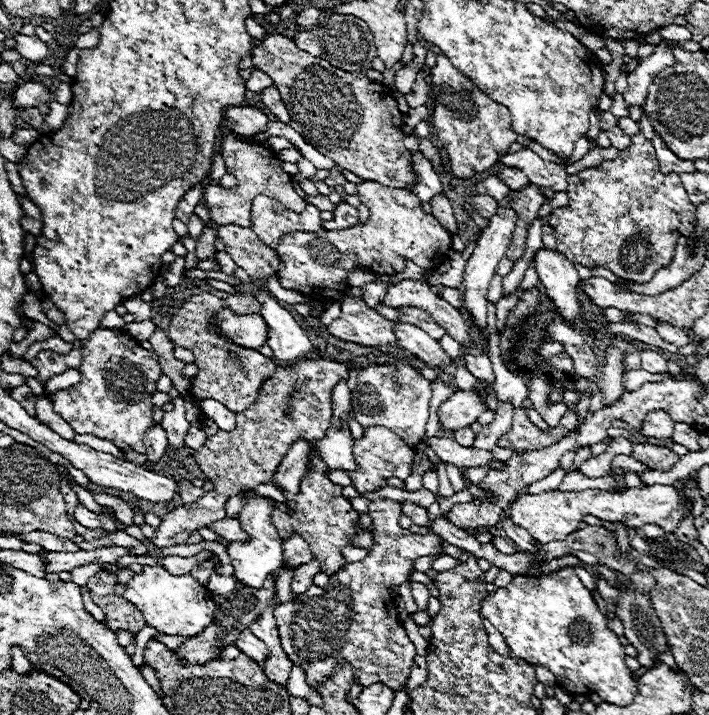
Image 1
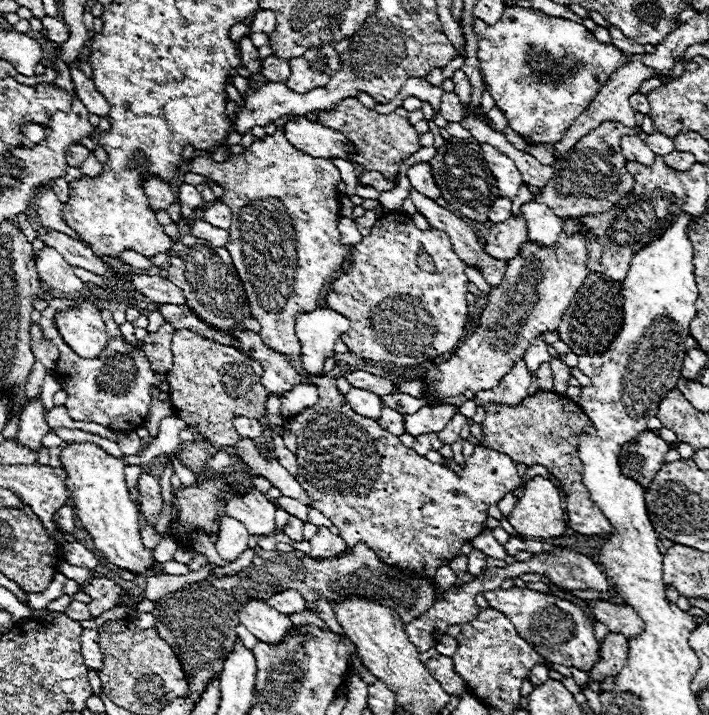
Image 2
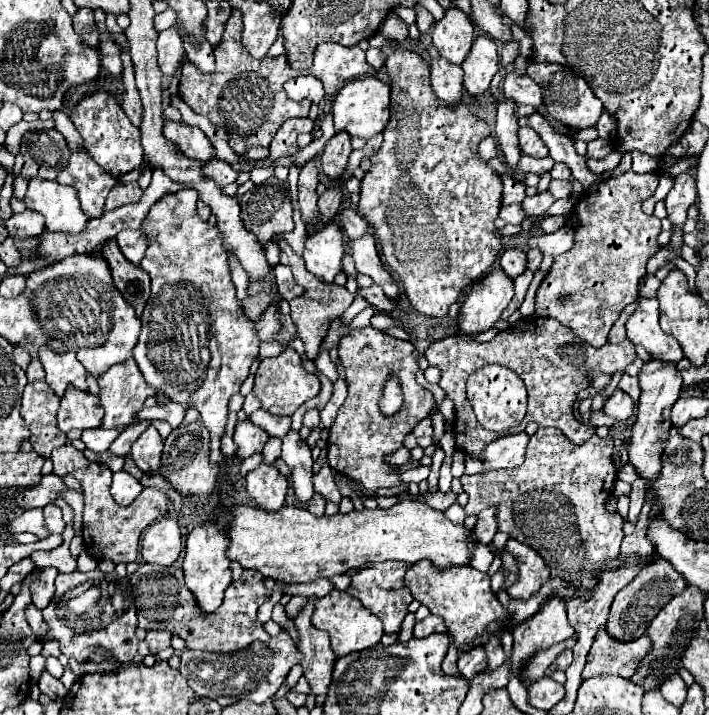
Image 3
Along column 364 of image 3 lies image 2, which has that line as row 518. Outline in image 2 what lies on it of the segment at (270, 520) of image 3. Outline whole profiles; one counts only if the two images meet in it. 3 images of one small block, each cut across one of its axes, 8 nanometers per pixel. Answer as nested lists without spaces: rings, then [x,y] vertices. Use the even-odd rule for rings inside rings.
[[[542,476],[528,480],[528,484],[524,486],[524,496],[518,498],[508,520],[514,526],[514,530],[526,538],[558,538],[558,536],[566,536],[566,528],[568,528],[558,490],[548,478]]]

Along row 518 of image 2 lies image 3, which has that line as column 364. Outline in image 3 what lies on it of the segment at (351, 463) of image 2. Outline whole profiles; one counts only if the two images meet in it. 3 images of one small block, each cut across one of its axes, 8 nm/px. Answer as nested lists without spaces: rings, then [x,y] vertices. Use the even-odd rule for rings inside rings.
[[[368,326],[364,330],[354,330],[350,336],[342,338],[338,356],[346,368],[348,398],[340,406],[338,416],[330,428],[326,452],[328,464],[334,468],[334,472],[360,482],[366,490],[372,492],[378,488],[398,486],[400,474],[392,474],[394,468],[384,462],[384,456],[396,452],[402,446],[406,434],[410,434],[420,420],[428,418],[434,404],[432,394],[416,382],[418,352],[412,346],[412,342],[390,338],[388,334]],[[390,372],[396,372],[400,376],[404,406],[398,414],[386,418],[378,412],[378,400],[382,396],[384,382]]]

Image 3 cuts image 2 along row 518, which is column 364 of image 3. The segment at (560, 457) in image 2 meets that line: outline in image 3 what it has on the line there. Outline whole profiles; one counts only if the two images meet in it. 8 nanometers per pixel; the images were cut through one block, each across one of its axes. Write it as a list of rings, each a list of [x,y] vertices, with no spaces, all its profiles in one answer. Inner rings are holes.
[[[402,562],[370,564],[368,568],[362,568],[352,576],[350,588],[346,590],[350,596],[358,598],[364,608],[370,608],[370,612],[374,612],[374,616],[378,616],[378,620],[384,624],[384,634],[396,634],[400,630],[404,616],[408,614],[408,604],[412,602],[412,594],[410,594],[410,590],[406,590],[404,580],[402,580],[404,572],[408,568],[410,566],[402,564]]]

